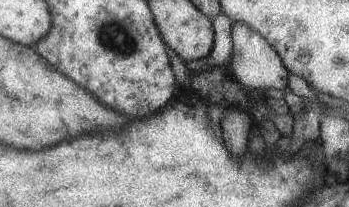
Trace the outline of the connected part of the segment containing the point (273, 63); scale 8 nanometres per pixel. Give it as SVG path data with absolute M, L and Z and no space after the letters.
M234 24L234 56L232 59L231 69L235 73L235 81L249 90L259 89L283 89L287 90L290 85L290 71L286 65L283 65L281 57L277 50L259 33L249 29L247 25Z

